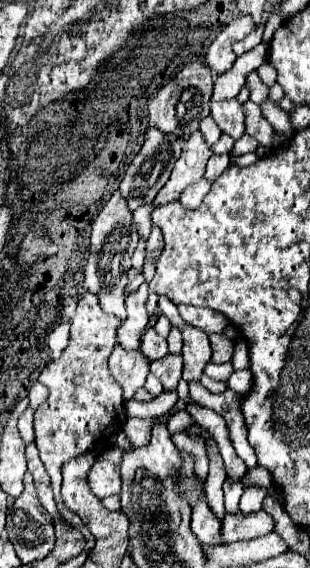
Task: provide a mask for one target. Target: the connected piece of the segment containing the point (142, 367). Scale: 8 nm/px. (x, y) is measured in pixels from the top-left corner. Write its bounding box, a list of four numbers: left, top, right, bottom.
[110,344,150,402]

